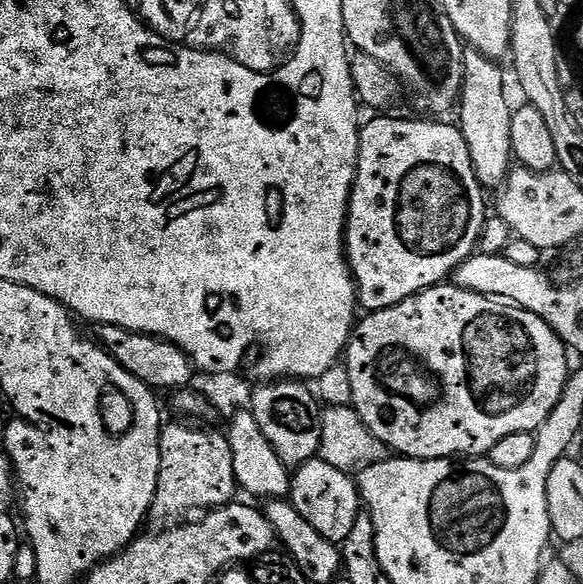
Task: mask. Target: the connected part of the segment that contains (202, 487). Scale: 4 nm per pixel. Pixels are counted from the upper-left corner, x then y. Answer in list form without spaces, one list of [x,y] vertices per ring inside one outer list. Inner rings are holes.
[[[205,426],[170,427],[161,432],[162,485],[158,488],[157,506],[190,511],[193,507],[217,509],[235,502],[240,484],[230,440],[218,431],[205,431]]]

